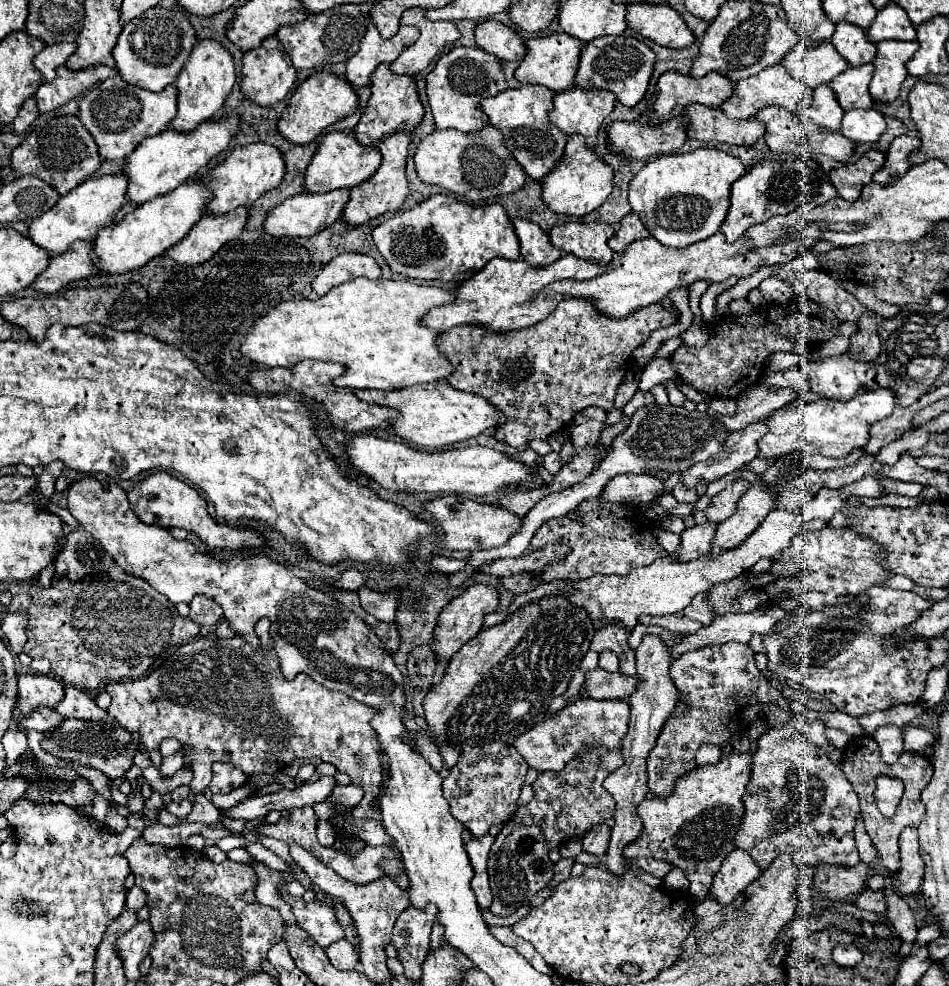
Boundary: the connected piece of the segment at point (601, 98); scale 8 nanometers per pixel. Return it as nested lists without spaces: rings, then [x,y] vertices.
[[[573,86],[565,92],[555,94],[551,122],[565,134],[583,134],[587,146],[595,146],[597,132],[603,120],[611,114],[617,98],[609,90],[585,90]]]

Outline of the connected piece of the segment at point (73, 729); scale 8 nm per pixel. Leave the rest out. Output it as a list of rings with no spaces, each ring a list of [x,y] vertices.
[[[67,718],[59,730],[45,734],[41,748],[51,752],[57,758],[65,758],[65,760],[73,760],[79,762],[83,766],[91,766],[101,770],[103,774],[107,774],[109,778],[121,778],[133,764],[133,754],[135,754],[135,746],[131,742],[131,732],[121,728],[119,730],[111,730],[107,726],[101,726],[97,722],[83,722],[83,720],[73,720]]]

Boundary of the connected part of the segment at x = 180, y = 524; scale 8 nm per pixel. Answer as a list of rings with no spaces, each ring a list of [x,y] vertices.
[[[155,472],[149,478],[141,480],[131,492],[129,492],[129,506],[131,510],[141,518],[145,524],[161,524],[165,528],[185,528],[189,532],[195,532],[209,548],[227,548],[227,550],[239,550],[239,548],[257,548],[263,544],[259,532],[253,528],[243,526],[231,526],[231,524],[217,524],[209,512],[203,496],[189,484],[181,482],[179,478],[171,476],[169,472]]]

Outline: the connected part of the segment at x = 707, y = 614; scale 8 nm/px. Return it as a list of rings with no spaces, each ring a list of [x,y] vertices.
[[[699,594],[697,598],[693,598],[693,602],[683,610],[683,614],[701,624],[709,624],[713,620],[713,612],[709,610],[709,606],[705,602],[705,594]]]

